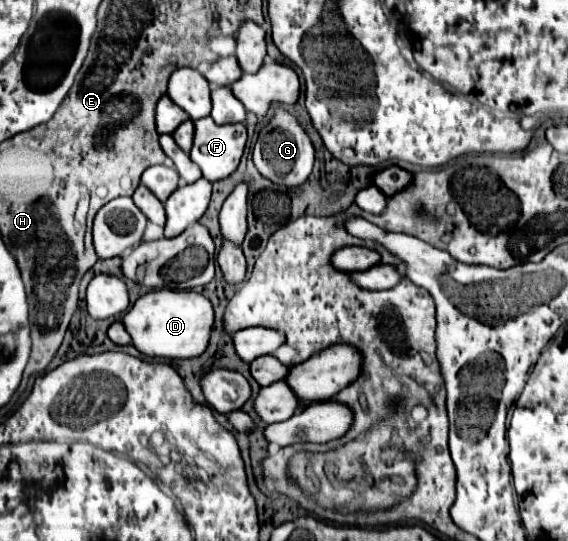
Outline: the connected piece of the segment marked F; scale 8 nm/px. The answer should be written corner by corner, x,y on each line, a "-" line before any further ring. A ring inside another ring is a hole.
210,117
194,121
194,145
190,151
190,159
202,169
204,179
208,181
220,181
226,179
232,171
236,171
240,157
244,153
246,145
246,127
242,123
228,123
228,125
216,125

